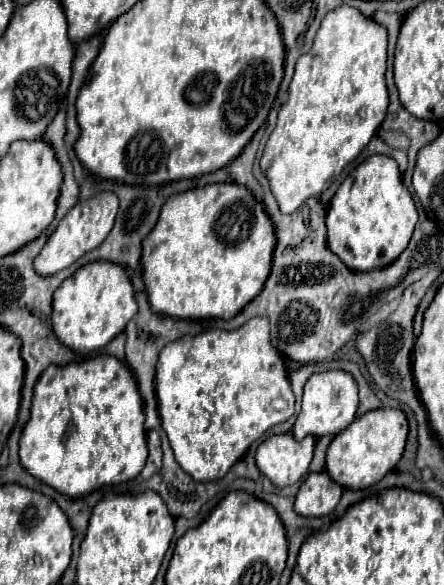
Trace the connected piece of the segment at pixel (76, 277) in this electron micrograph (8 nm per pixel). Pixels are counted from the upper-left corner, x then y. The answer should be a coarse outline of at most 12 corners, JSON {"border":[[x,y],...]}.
{"border":[[100,260],[52,298],[52,330],[90,354],[138,306],[128,272]]}

